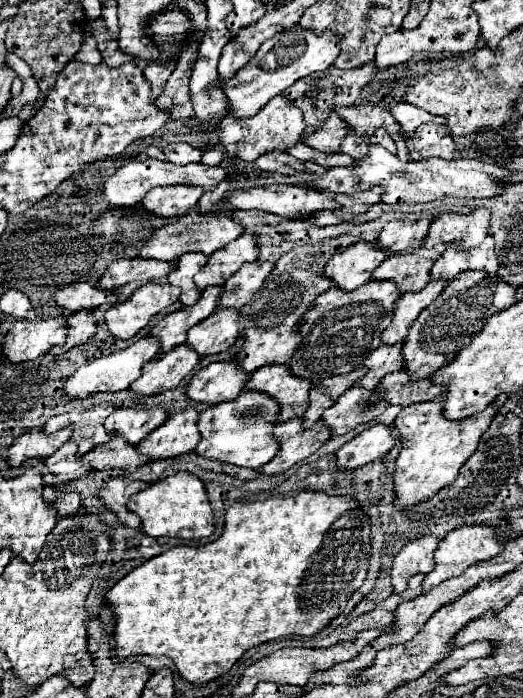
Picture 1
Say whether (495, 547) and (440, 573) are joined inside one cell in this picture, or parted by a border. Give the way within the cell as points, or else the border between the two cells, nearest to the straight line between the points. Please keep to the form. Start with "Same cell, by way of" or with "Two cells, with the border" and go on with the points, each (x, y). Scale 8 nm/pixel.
Same cell, by way of (452, 568)

